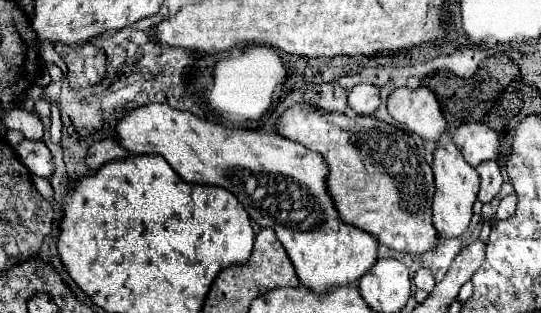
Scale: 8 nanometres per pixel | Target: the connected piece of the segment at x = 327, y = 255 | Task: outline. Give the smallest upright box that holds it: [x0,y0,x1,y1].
[116,104,378,292]

